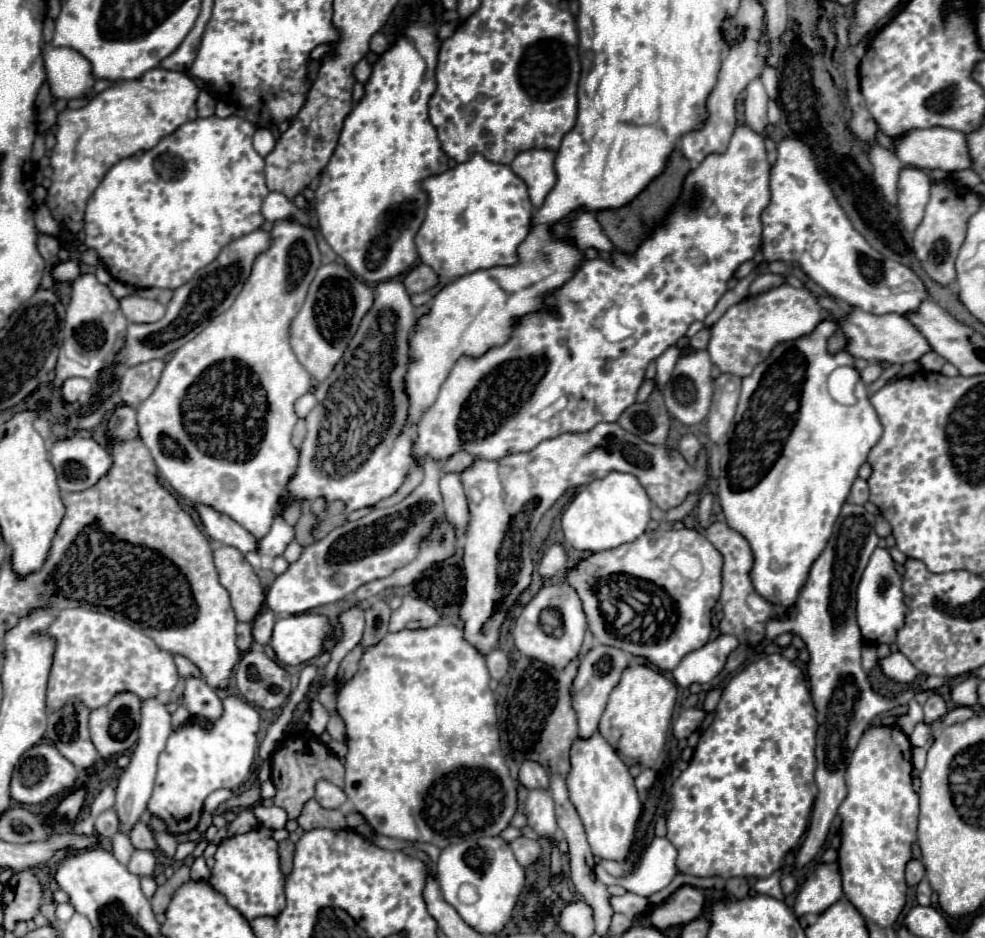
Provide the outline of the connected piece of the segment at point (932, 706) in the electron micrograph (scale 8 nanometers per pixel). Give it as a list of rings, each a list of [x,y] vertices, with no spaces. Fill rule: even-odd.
[[[930,696],[928,702],[924,704],[924,716],[926,716],[924,722],[926,722],[926,724],[932,724],[934,720],[942,718],[946,712],[948,712],[946,700],[944,700],[942,696]]]

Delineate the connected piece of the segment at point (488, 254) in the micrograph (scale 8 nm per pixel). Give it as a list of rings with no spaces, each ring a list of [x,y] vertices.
[[[474,154],[468,162],[446,170],[444,174],[432,176],[424,182],[424,190],[430,196],[430,206],[426,210],[426,220],[416,234],[418,254],[424,264],[428,264],[440,278],[454,280],[476,270],[490,266],[510,266],[516,262],[516,248],[530,232],[530,218],[534,206],[528,198],[526,184],[510,170],[510,166],[498,166],[482,154]]]

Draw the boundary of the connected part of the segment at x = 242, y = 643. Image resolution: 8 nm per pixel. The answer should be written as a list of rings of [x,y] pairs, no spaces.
[[[240,622],[240,624],[236,626],[236,634],[238,634],[238,642],[236,642],[238,650],[240,650],[240,652],[250,650],[250,644],[252,644],[252,624]]]

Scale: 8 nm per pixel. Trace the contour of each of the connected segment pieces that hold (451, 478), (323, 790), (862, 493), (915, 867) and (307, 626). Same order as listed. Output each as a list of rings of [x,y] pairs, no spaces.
[[[444,474],[440,480],[440,490],[444,496],[446,518],[454,526],[456,536],[462,536],[468,528],[470,510],[468,510],[468,500],[466,500],[460,476],[458,474]]]
[[[322,780],[322,782],[318,782],[318,786],[316,786],[316,796],[314,796],[318,802],[320,802],[320,806],[324,806],[324,808],[342,808],[344,804],[346,804],[346,794],[344,794],[344,790],[342,788],[338,788],[336,784],[332,784],[332,782],[326,782],[326,780]]]
[[[856,478],[852,490],[850,490],[850,496],[848,500],[854,502],[854,504],[866,504],[868,502],[868,496],[870,496],[870,490],[868,490],[868,482],[862,480],[862,478]]]
[[[912,858],[908,864],[906,864],[906,882],[908,886],[916,886],[924,876],[924,864],[918,860],[918,858]]]
[[[294,614],[274,626],[272,648],[282,664],[304,664],[322,652],[324,640],[334,634],[334,626],[320,614]]]

